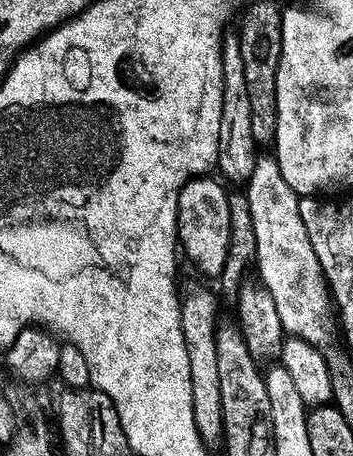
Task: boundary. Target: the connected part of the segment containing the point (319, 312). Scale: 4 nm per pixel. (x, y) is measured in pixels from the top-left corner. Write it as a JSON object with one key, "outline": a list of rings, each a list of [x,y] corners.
{"outline":[[[257,156],[252,175],[244,185],[256,235],[256,258],[259,281],[274,300],[285,334],[324,347],[328,341],[328,311],[332,299],[321,264],[311,246],[300,211],[300,196],[286,183],[275,156]]]}

